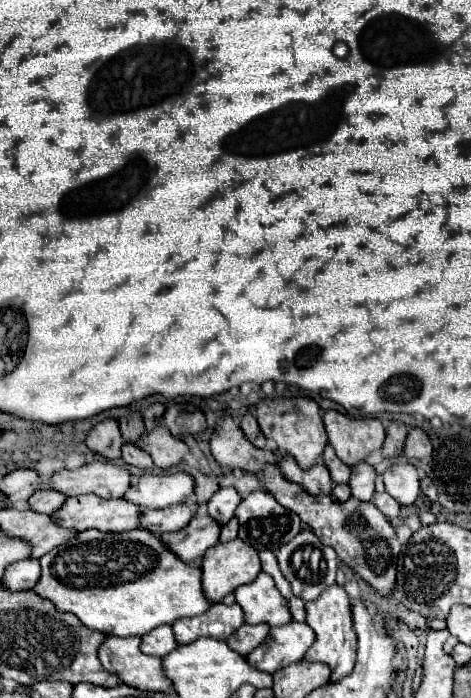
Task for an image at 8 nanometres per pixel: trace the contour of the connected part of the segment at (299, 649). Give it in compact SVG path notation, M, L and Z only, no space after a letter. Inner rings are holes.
M288 622L282 626L274 626L268 638L248 654L248 660L254 666L260 666L264 672L276 672L300 658L304 658L306 650L314 644L314 630L308 624Z

